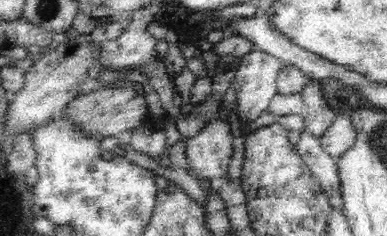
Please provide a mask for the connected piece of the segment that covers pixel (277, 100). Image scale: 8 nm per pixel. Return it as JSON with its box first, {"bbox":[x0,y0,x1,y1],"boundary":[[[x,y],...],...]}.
{"bbox":[267,80,337,142],"boundary":[[[311,80],[299,93],[275,95],[267,112],[275,116],[299,115],[303,118],[307,132],[321,142],[326,129],[336,119],[337,111],[329,109],[323,98],[320,81]]]}

